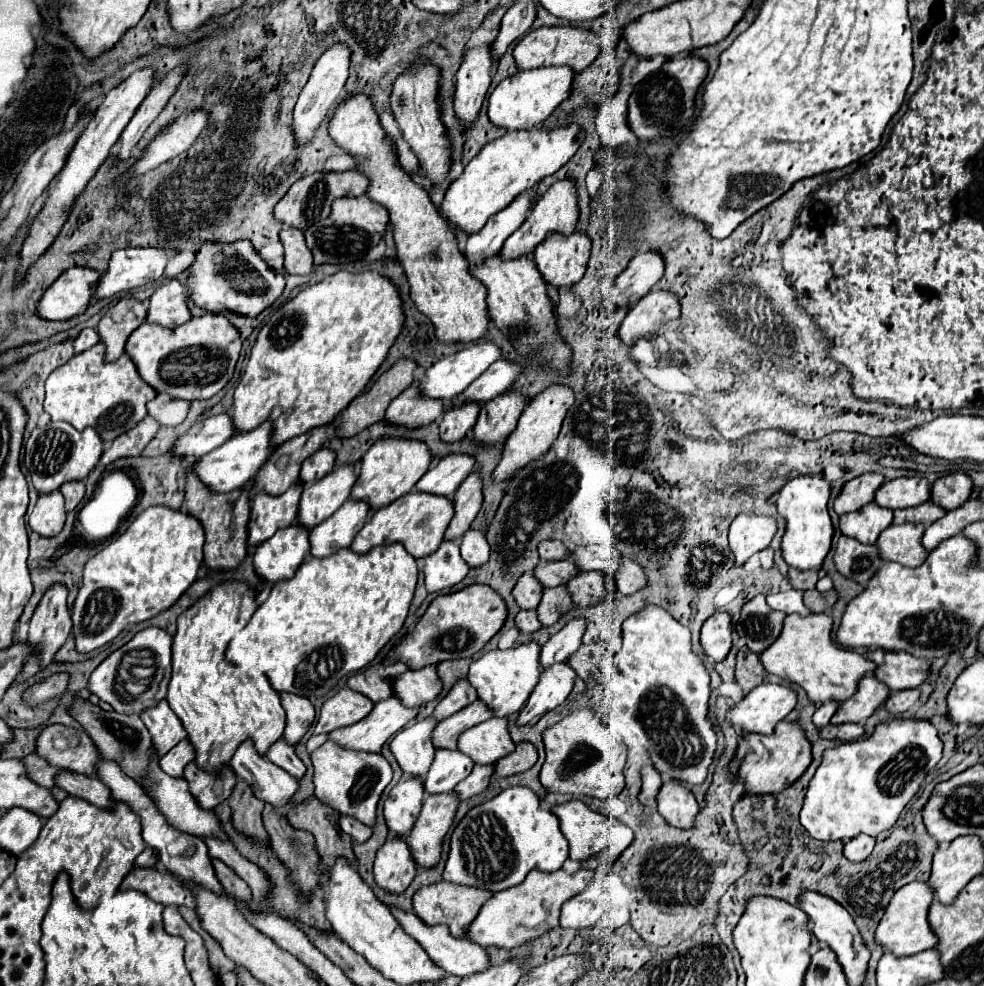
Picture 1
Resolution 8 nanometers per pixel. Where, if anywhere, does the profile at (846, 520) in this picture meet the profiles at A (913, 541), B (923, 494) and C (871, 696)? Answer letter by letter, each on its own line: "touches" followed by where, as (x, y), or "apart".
A: touches (882, 532)
B: touches (883, 506)
C: apart

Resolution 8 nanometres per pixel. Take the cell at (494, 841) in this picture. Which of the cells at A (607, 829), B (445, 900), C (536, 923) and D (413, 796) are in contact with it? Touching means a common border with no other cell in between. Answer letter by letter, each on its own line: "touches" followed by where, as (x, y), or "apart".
A: touches (562, 831)
B: touches (468, 886)
C: touches (526, 876)
D: apart

